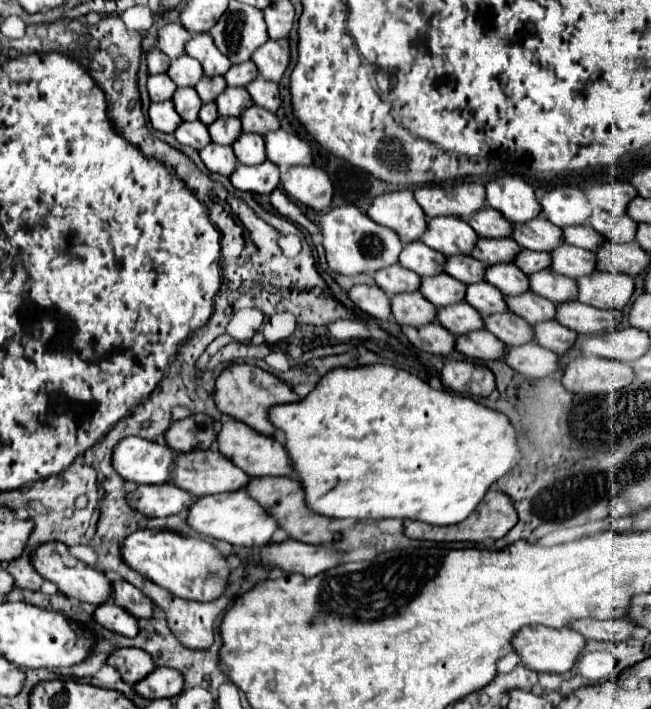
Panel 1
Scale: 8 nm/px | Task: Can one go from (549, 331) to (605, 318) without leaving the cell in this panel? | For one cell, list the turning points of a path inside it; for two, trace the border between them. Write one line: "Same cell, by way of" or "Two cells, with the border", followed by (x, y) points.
Two cells, with the border (555, 319), (556, 322), (559, 322), (560, 324), (562, 324), (562, 326), (565, 326), (566, 328), (573, 330), (574, 332), (577, 332), (580, 336)

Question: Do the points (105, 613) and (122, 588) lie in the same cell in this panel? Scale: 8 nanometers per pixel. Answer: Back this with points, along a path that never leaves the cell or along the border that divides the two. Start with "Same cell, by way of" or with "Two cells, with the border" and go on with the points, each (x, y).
Two cells, with the border (113, 602), (115, 602), (118, 606), (122, 606), (123, 609), (129, 610), (130, 614), (133, 614), (137, 619), (139, 619)

